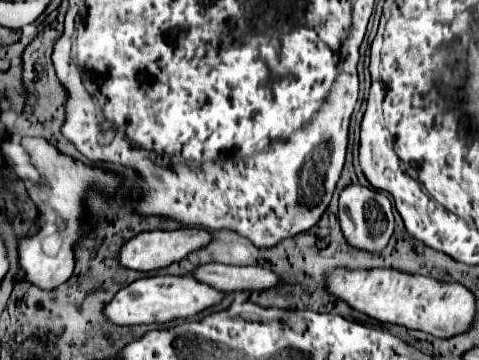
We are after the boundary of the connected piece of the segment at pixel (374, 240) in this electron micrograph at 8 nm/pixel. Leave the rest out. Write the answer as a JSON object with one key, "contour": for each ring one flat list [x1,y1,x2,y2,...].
{"contour":[[350,184,340,192,338,220,346,240,356,248,364,248,370,252,382,250,382,246,386,246,386,242,394,232,394,216,392,216,388,196,376,188,362,186,362,184]]}

